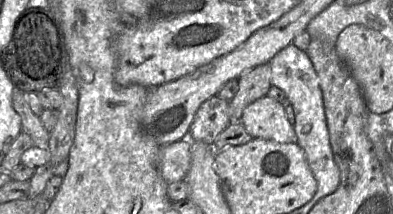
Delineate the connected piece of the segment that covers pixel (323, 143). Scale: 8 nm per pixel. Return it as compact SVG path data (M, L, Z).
M290 44L278 52L269 64L271 86L284 91L286 99L293 106L295 115L293 128L297 136L297 143L304 151L310 170L314 173L316 167L319 169L319 166L324 169L325 160L330 161L334 157L329 141L322 90L311 60L305 51L300 50L294 44Z

